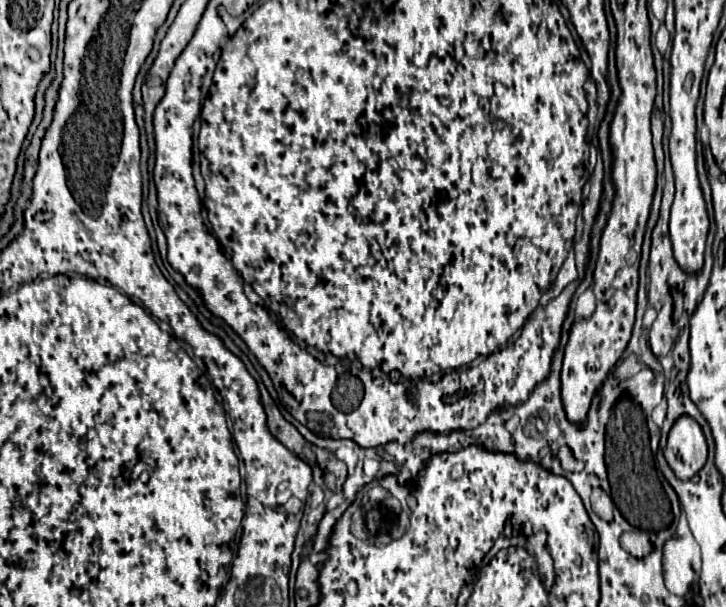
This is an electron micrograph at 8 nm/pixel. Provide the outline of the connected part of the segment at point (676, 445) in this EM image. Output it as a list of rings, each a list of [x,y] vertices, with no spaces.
[[[682,414],[672,424],[664,456],[668,466],[674,470],[674,474],[680,480],[692,478],[704,466],[708,456],[708,446],[702,428],[694,418]]]

